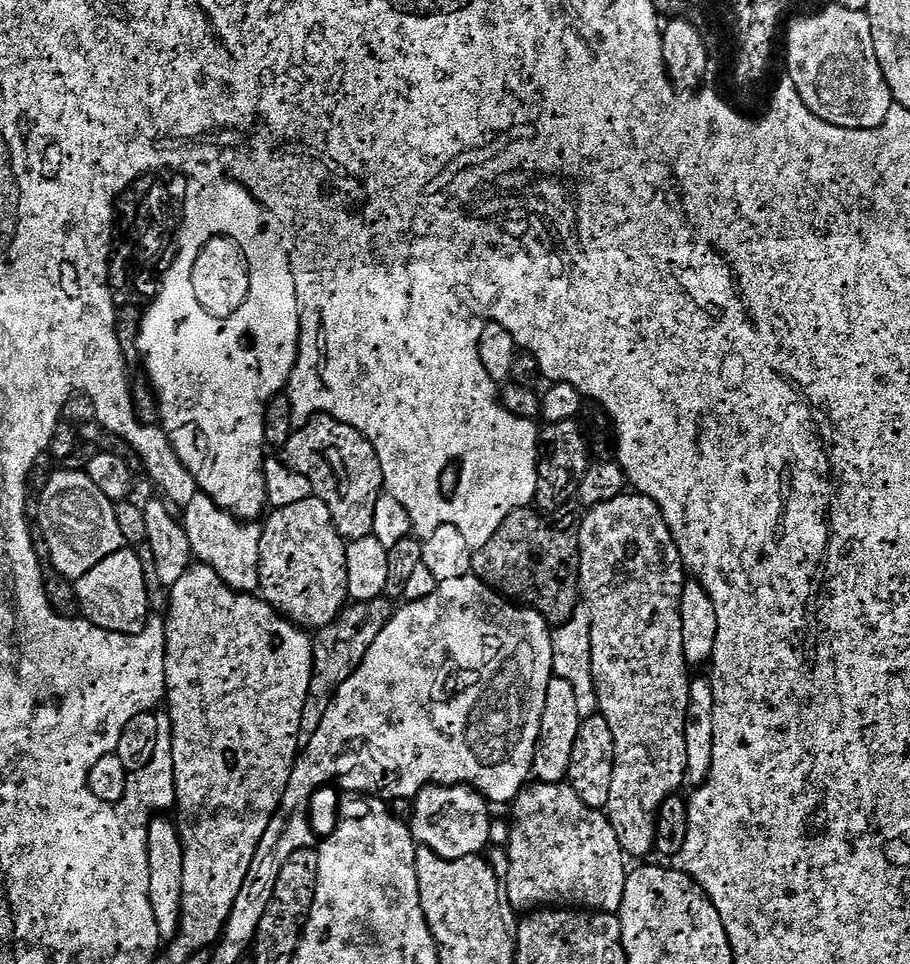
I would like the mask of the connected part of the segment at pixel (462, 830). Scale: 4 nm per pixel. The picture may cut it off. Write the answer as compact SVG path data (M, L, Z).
M429 782L420 785L410 797L412 809L406 815L408 834L439 856L461 856L476 852L488 836L486 801L464 782Z

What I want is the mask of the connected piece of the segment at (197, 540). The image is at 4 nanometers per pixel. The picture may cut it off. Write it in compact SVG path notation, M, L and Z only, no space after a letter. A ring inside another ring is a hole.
M194 490L184 504L179 505L178 521L188 543L189 553L199 563L210 566L229 586L237 590L256 588L256 538L243 519L218 506L207 494Z

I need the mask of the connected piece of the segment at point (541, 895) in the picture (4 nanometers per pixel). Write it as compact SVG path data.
M533 779L531 782L517 788L516 795L510 801L510 807L512 807L512 821L508 824L508 841L504 844L504 876L502 872L502 900L507 907L509 904L512 908L524 910L529 906L579 906L601 912L612 912L616 909L618 898L622 894L626 864L620 861L622 853L618 842L614 838L614 830L608 825L608 820L599 807L583 804L574 794L574 790L568 787L567 783L538 779Z

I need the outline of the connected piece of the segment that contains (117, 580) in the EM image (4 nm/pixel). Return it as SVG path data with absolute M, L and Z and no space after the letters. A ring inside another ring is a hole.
M121 546L102 554L90 566L86 566L78 575L71 577L72 596L76 599L79 615L83 616L91 624L96 624L100 628L109 628L119 632L132 632L140 627L144 621L146 605L144 605L144 576L140 573L140 560L131 552L127 546Z

